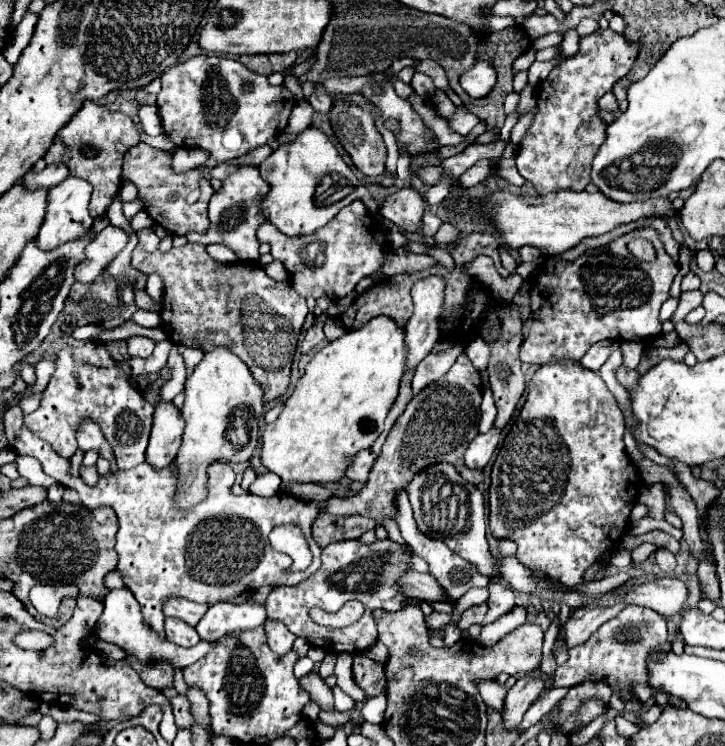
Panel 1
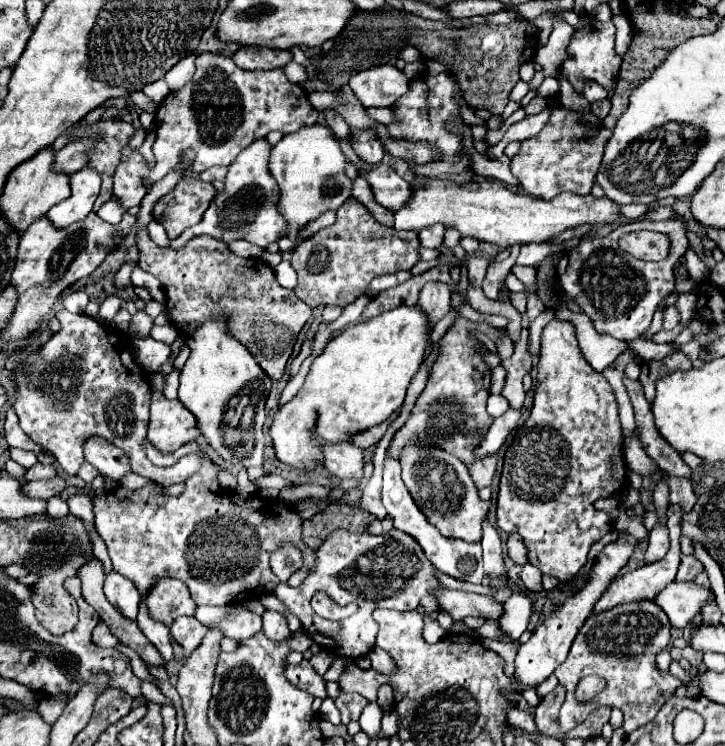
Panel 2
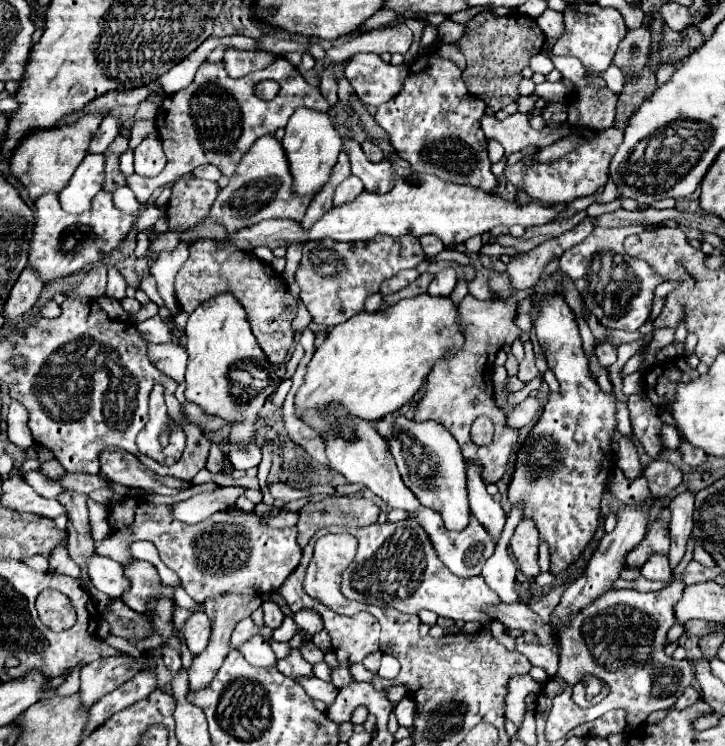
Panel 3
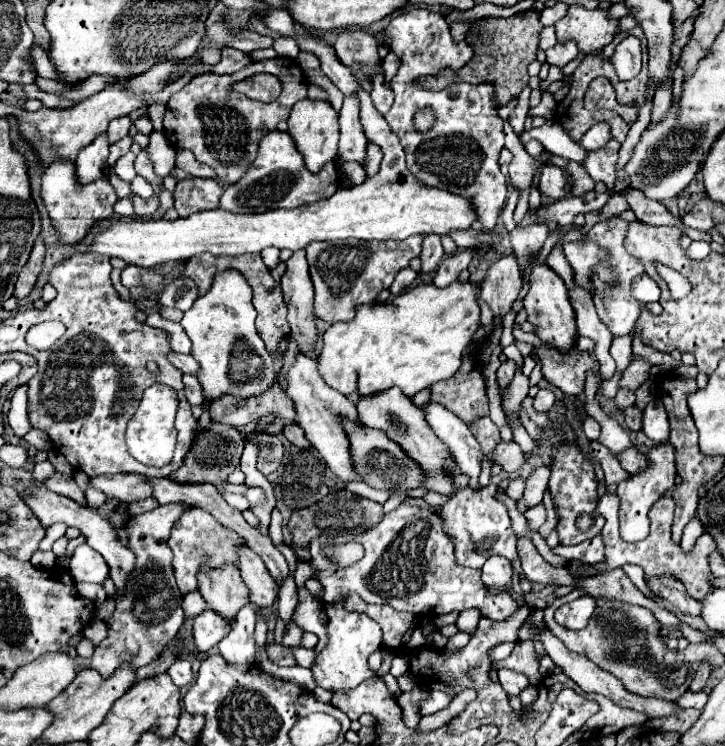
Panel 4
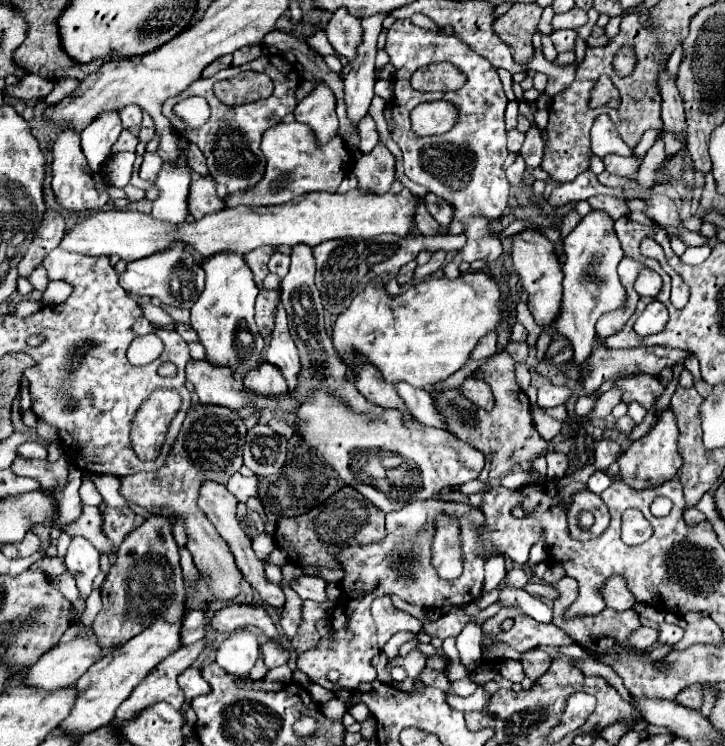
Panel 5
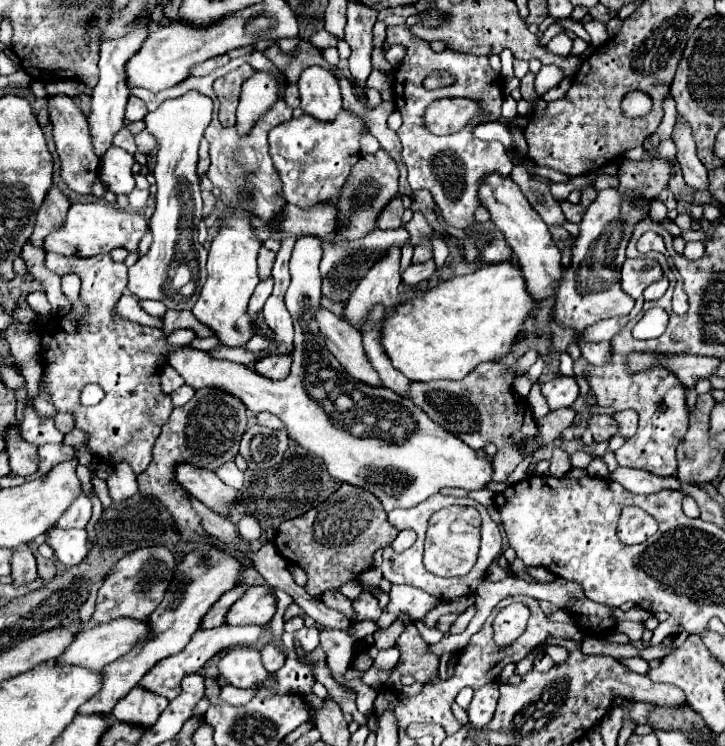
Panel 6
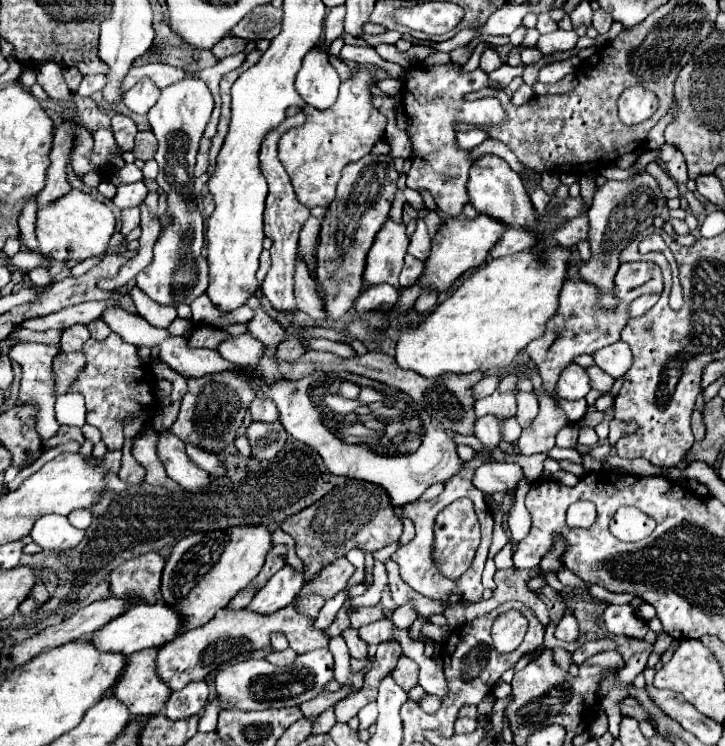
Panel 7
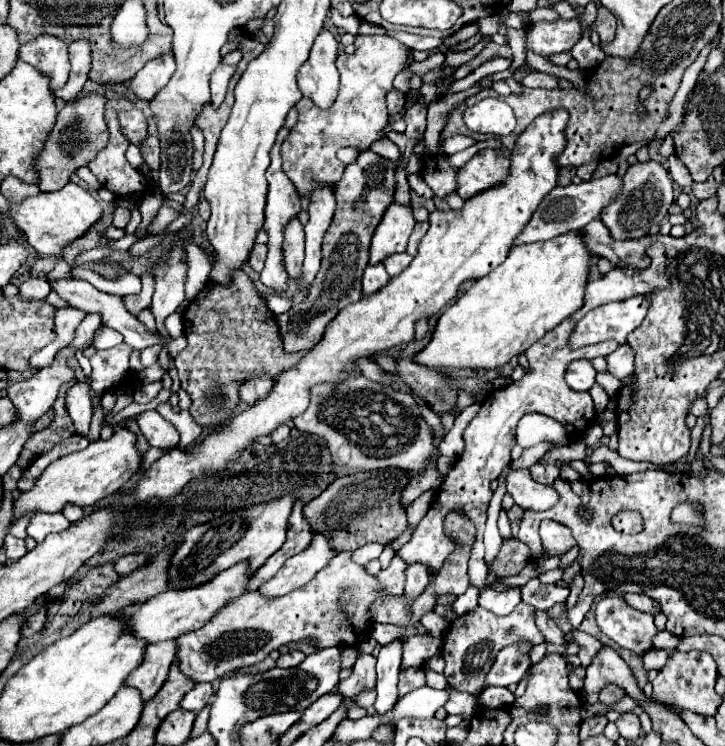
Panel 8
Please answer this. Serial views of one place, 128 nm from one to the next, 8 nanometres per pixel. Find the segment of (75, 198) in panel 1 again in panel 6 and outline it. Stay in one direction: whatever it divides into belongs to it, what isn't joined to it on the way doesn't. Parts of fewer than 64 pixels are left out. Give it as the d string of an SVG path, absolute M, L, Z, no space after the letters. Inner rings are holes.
M140 18L136 26L128 26L126 36L118 40L102 40L100 44L100 82L92 90L92 108L88 114L88 126L90 126L90 138L92 138L92 150L96 156L102 156L110 146L112 138L116 132L120 132L126 122L124 122L124 108L128 102L128 88L124 84L124 60L140 48L140 44L148 38L146 30L146 20Z

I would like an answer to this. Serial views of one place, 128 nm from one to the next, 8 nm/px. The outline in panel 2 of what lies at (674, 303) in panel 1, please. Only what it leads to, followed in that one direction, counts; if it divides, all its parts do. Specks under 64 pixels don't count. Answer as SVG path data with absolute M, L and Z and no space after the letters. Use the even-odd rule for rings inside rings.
M658 307L655 316L653 317L652 323L650 325L650 328L641 336L642 339L647 339L649 337L652 337L654 334L658 333L663 326L663 314L665 312L665 308Z

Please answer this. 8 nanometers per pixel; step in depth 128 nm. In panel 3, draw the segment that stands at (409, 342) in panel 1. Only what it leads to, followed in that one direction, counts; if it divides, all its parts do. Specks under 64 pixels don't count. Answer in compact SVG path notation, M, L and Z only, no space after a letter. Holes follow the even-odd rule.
M446 268L446 270L436 274L432 284L428 286L428 294L430 296L450 296L454 286L456 286L456 270Z

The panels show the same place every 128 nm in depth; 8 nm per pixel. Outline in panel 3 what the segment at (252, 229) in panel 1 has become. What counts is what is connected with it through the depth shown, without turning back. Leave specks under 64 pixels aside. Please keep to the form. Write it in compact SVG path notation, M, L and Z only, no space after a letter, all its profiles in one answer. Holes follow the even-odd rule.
M262 136L242 156L240 164L236 166L236 172L230 176L228 186L222 188L218 198L214 200L208 218L222 224L228 234L250 228L270 218L288 218L300 222L310 200L292 196L290 184L292 178L288 176L288 162L284 160L284 150L280 148L280 142L274 136ZM180 240L180 244L176 246L174 252L160 252L158 262L152 266L152 276L158 282L158 292L162 294L162 298L166 300L166 308L172 312L172 316L176 316L180 312L178 304L176 304L176 296L174 296L174 276L180 270L180 264L186 260L186 248L188 248L188 240Z

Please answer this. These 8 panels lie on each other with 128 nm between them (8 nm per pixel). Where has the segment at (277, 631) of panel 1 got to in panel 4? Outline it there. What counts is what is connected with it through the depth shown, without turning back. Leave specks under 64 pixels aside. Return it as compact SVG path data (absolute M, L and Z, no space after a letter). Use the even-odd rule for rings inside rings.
M240 548L240 574L246 586L250 588L250 600L260 608L272 608L278 596L278 586L266 570L260 556L250 548Z

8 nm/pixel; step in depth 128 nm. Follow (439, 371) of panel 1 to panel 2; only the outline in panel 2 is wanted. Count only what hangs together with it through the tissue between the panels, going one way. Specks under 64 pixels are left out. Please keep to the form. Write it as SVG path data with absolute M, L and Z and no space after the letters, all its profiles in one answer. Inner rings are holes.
M398 408L391 414L386 421L382 424L376 425L364 432L358 432L350 436L348 442L354 444L355 446L359 446L359 448L366 449L369 446L379 442L381 438L384 436L388 427L398 416L400 416L400 412L402 412L402 408Z

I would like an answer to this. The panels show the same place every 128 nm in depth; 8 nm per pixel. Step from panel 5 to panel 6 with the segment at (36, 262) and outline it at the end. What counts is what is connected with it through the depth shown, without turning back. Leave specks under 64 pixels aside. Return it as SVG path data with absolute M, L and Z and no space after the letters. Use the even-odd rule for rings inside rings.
M52 186L42 208L40 208L40 212L38 212L36 228L34 228L34 234L30 236L30 242L34 246L42 248L44 238L64 224L68 208L70 208L70 202L66 200L66 196L56 186Z

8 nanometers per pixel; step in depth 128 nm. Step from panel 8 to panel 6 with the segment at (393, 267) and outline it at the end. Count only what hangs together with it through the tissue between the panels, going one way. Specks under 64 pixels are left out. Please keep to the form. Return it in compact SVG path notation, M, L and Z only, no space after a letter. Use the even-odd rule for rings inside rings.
M428 260L424 264L410 264L402 274L402 282L406 286L416 286L416 284L428 280L434 272L436 272L436 262L434 260Z

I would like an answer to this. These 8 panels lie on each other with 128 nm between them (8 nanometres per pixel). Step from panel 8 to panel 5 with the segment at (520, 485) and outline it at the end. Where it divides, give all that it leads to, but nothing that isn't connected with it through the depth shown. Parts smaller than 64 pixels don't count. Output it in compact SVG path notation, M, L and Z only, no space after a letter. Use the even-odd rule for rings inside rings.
M304 244L292 248L290 270L282 280L282 306L288 314L292 340L296 344L308 344L308 356L302 360L302 376L296 394L286 394L284 400L258 400L256 406L264 410L290 412L298 422L304 442L316 448L348 486L362 492L384 512L400 510L410 500L426 500L438 496L442 488L478 478L484 468L484 454L476 452L476 448L464 444L454 434L440 432L438 428L424 428L422 424L416 424L416 420L402 424L400 412L388 412L384 408L376 408L376 404L366 404L364 396L362 414L356 414L350 408L344 394L352 384L346 382L346 366L336 356L332 340L326 334L324 308L314 286L314 272L316 266L312 260L312 248ZM190 360L186 366L186 380L194 384L200 404L206 406L216 404L236 410L252 396L244 392L242 380L232 380L226 368L212 368L206 360ZM318 412L322 412L322 418L318 418ZM370 452L392 452L402 456L408 472L404 472L402 478L388 478L388 474L384 474L384 478L370 476L370 482L362 482L362 456ZM384 480L390 484L384 484Z

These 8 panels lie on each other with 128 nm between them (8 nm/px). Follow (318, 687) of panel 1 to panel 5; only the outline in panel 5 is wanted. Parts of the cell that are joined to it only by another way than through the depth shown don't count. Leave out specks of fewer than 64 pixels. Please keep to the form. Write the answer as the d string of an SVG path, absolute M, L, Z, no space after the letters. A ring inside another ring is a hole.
M268 640L264 646L262 646L262 652L264 652L264 662L268 668L276 668L276 666L282 666L288 662L288 650L282 648L278 642L274 640Z

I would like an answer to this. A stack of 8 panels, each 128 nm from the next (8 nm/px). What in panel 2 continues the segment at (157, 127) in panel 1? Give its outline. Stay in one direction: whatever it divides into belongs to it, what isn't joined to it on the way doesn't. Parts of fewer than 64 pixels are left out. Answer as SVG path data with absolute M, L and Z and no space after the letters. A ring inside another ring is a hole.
M150 128L150 130L148 130L148 136L146 136L144 144L138 150L138 152L146 160L150 169L153 168L156 163L156 159L152 151L154 140L156 140L156 128Z

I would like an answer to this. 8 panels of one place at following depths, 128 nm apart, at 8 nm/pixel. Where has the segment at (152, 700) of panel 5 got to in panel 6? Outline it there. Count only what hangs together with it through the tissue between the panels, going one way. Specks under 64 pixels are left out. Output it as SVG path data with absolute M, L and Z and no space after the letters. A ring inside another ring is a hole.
M222 624L222 626L212 628L212 630L200 630L200 632L196 632L192 636L192 640L188 642L188 646L182 652L178 652L176 656L168 656L168 658L160 660L160 664L156 664L140 680L140 686L144 690L148 690L148 692L154 692L154 694L166 696L168 700L174 700L180 694L180 680L184 678L184 674L198 672L212 656L216 656L224 648L244 646L244 644L256 644L258 638L260 638L260 634L262 634L262 628L260 626L228 626L228 624Z

